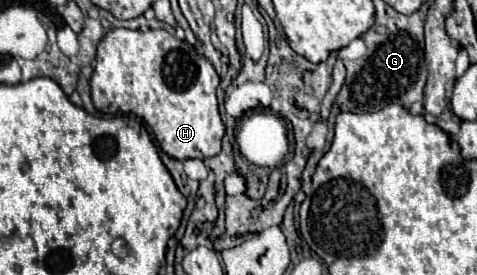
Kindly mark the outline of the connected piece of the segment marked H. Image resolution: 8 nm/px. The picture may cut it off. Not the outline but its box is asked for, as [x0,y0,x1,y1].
[89,29,225,161]

